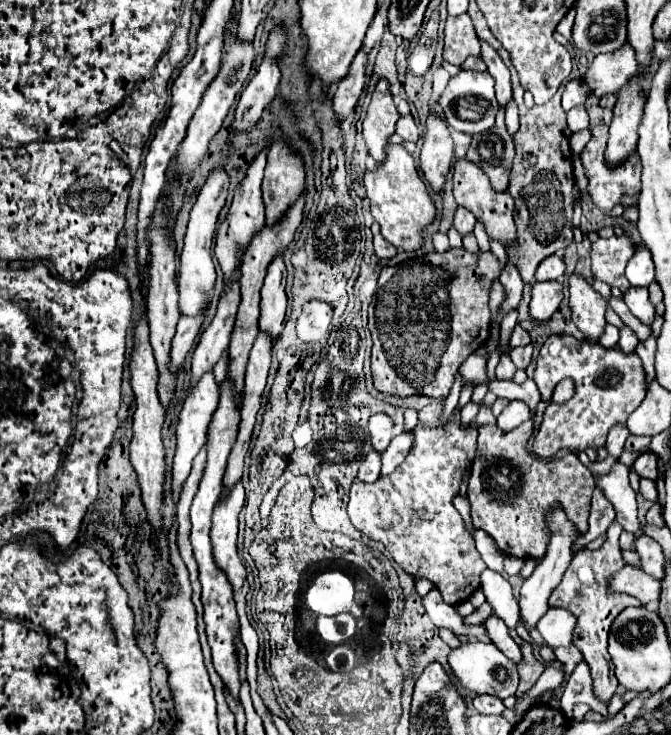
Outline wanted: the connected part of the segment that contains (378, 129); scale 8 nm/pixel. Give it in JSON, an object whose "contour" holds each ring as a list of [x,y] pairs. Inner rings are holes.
{"contour":[[[380,80],[364,118],[364,140],[376,164],[382,164],[386,160],[386,146],[390,136],[396,134],[398,118],[400,114],[394,106],[390,84],[386,80]]]}

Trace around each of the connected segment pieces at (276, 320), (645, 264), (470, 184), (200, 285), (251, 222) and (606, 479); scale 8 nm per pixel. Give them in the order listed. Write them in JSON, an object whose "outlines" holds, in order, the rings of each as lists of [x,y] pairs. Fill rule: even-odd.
{"outlines":[[[[278,254],[274,262],[268,266],[268,274],[262,286],[262,302],[260,302],[260,330],[270,332],[274,338],[284,328],[284,314],[286,314],[286,266],[284,256]]],[[[638,245],[636,256],[626,266],[626,278],[632,286],[648,287],[655,280],[655,266],[648,249]]],[[[458,160],[454,164],[454,198],[456,204],[470,210],[476,220],[480,220],[486,228],[490,240],[498,240],[504,248],[516,244],[516,224],[514,224],[514,198],[506,192],[496,192],[486,178],[486,174],[468,160]]],[[[214,168],[204,182],[202,190],[198,192],[198,200],[190,212],[190,222],[188,222],[188,232],[184,238],[184,250],[180,258],[180,276],[178,276],[178,294],[180,294],[180,310],[182,314],[194,316],[198,314],[204,306],[210,302],[210,292],[216,280],[214,272],[214,262],[212,262],[212,238],[216,232],[216,220],[218,214],[226,202],[228,196],[228,186],[230,186],[230,176],[224,168]]],[[[264,144],[264,148],[258,152],[258,156],[250,162],[246,178],[240,184],[240,194],[234,194],[228,216],[218,228],[216,258],[220,262],[220,268],[222,268],[224,276],[226,276],[226,282],[232,278],[232,272],[240,264],[238,256],[236,256],[238,248],[246,250],[246,242],[250,242],[250,238],[254,236],[254,230],[258,230],[258,226],[262,226],[262,222],[264,222],[264,206],[262,206],[262,196],[260,196],[260,184],[262,184],[262,174],[264,174],[264,166],[266,166],[266,154],[268,154],[268,148]]],[[[620,462],[612,466],[612,470],[604,476],[596,478],[596,488],[604,492],[604,496],[612,502],[616,512],[616,520],[624,530],[634,532],[640,528],[636,518],[636,494],[628,482],[628,468]]]]}

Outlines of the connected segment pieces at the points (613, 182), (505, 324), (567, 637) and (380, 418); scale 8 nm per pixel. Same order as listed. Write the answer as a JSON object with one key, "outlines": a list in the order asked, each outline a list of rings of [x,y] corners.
{"outlines":[[[[596,126],[592,128],[592,140],[586,144],[584,152],[580,154],[584,170],[586,170],[586,178],[588,178],[588,194],[592,196],[594,204],[600,206],[600,210],[608,210],[610,216],[622,216],[624,206],[630,206],[636,202],[636,194],[638,194],[638,182],[640,182],[640,162],[638,162],[638,154],[632,154],[626,164],[618,166],[618,168],[608,168],[604,164],[604,148],[606,148],[606,140],[608,140],[608,126]]],[[[517,310],[510,311],[501,322],[501,338],[499,344],[499,355],[501,356],[505,349],[509,348],[509,341],[514,327],[517,324]]],[[[548,608],[546,614],[538,620],[538,632],[552,650],[560,646],[570,646],[574,628],[576,616],[566,608]]],[[[384,412],[380,414],[374,414],[368,422],[368,430],[370,430],[370,438],[372,438],[372,444],[374,444],[374,450],[378,452],[384,452],[386,446],[390,444],[392,440],[392,418]]]]}

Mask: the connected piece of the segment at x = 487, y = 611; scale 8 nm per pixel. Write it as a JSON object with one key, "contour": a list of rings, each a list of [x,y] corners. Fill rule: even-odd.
{"contour":[[[484,602],[480,608],[476,608],[470,616],[466,616],[466,620],[470,622],[470,624],[482,624],[482,622],[486,622],[490,616],[494,616],[494,610],[492,610],[492,606],[488,604],[488,602]]]}

